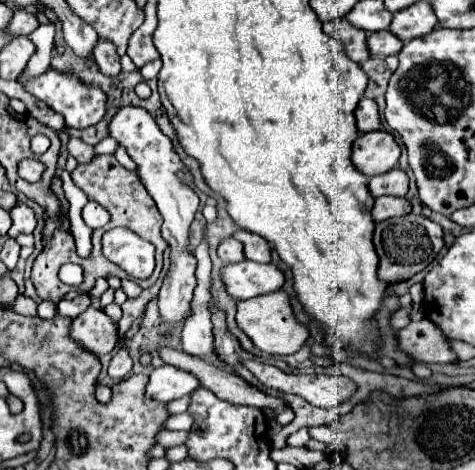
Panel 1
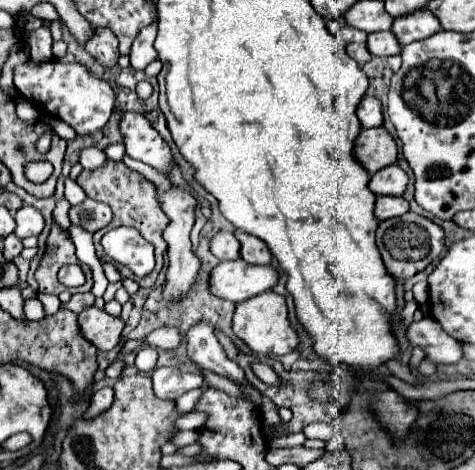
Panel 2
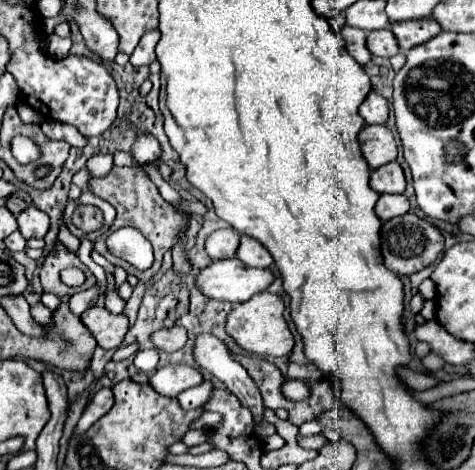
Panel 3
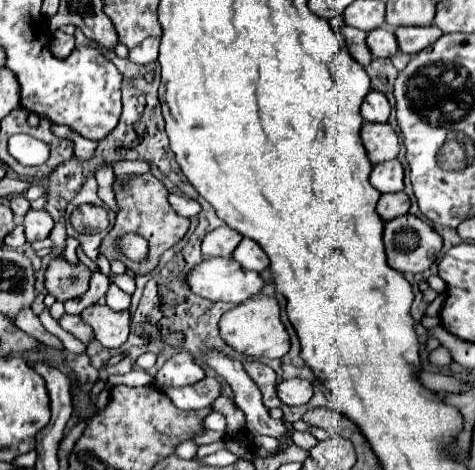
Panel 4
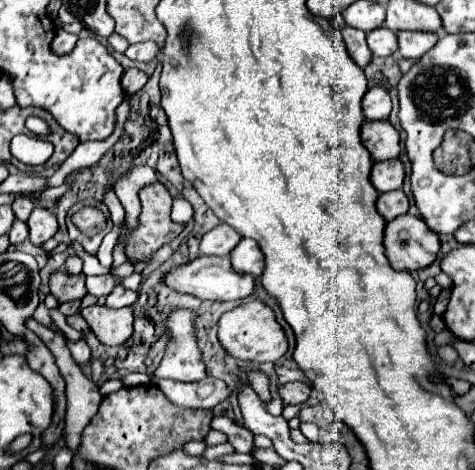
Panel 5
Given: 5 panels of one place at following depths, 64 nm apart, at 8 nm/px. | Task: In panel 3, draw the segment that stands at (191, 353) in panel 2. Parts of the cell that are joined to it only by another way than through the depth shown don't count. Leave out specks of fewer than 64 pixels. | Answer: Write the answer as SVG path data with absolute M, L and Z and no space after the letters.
M208 332L196 334L196 340L194 340L194 360L196 360L196 364L198 364L202 370L206 370L206 372L210 372L214 378L222 380L222 382L226 384L226 388L228 388L232 394L236 394L242 404L248 404L248 408L252 408L252 414L256 416L256 434L258 434L260 438L266 438L266 436L270 436L272 432L276 432L276 428L274 428L272 424L268 424L268 422L262 418L262 414L264 414L264 404L262 404L262 396L260 396L256 384L252 384L252 378L248 376L248 372L244 372L244 366L238 364L238 362L230 356L228 348L226 348L216 336L212 336L212 334L208 334Z

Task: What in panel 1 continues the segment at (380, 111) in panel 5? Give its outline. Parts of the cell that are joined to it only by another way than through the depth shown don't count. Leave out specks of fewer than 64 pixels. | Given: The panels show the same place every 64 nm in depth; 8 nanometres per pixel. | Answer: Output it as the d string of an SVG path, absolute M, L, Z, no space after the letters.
M362 98L354 114L356 114L356 126L358 126L358 132L360 134L366 134L366 132L372 132L372 130L378 130L380 128L378 106L376 106L374 100Z

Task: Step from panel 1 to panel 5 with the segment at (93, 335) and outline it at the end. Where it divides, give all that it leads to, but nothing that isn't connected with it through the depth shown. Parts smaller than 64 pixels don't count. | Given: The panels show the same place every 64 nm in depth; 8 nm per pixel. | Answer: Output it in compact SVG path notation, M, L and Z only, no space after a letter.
M94 304L94 306L82 308L80 314L88 322L96 338L106 346L120 346L132 336L134 316L130 306L114 310L102 304Z

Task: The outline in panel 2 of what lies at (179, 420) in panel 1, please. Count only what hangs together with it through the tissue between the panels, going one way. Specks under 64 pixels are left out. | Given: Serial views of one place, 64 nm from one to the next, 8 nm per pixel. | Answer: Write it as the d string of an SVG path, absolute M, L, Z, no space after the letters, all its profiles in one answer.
M188 412L188 414L182 414L182 420L176 422L176 428L180 428L180 430L198 430L204 422L206 422L206 414Z

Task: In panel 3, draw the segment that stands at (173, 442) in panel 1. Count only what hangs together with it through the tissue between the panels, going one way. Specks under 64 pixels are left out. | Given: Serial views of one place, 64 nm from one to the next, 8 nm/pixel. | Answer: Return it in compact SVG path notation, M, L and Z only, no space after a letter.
M188 430L188 432L182 436L182 442L184 442L186 446L196 446L196 444L202 444L206 438L208 438L208 432L206 432L206 430Z

